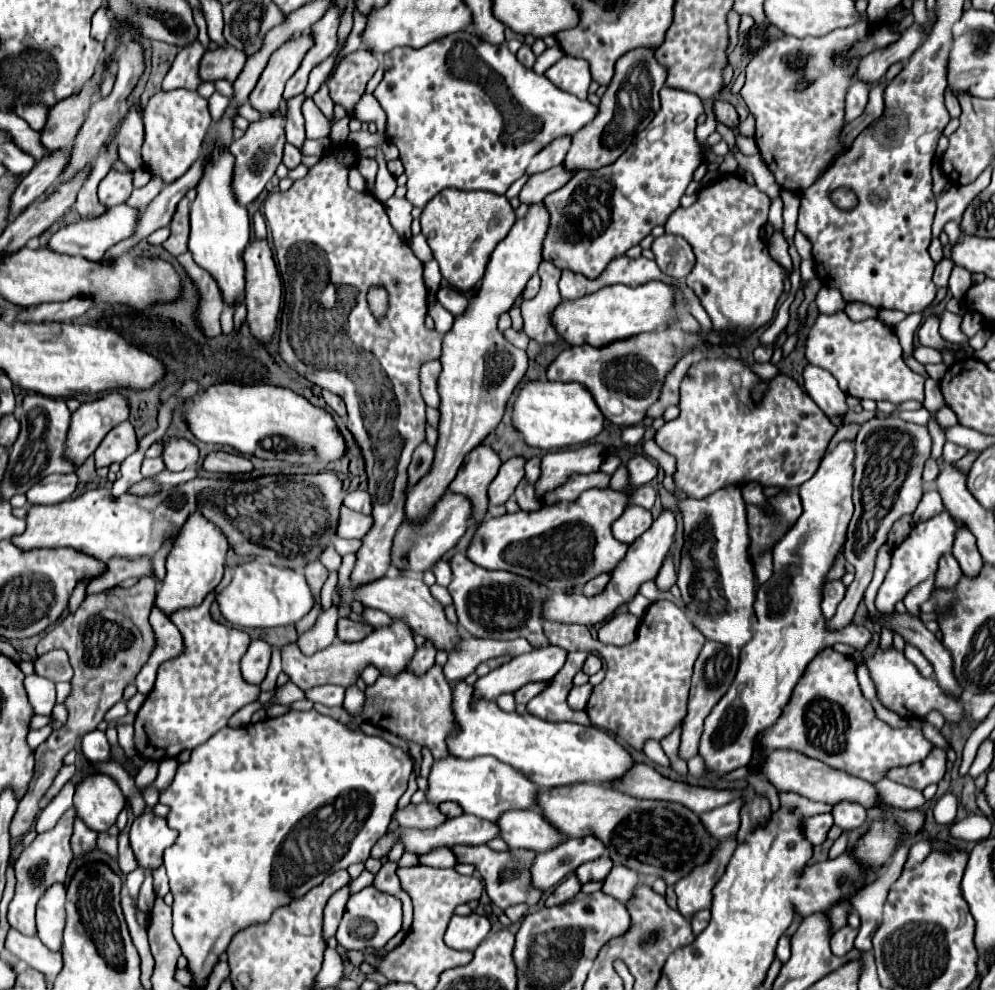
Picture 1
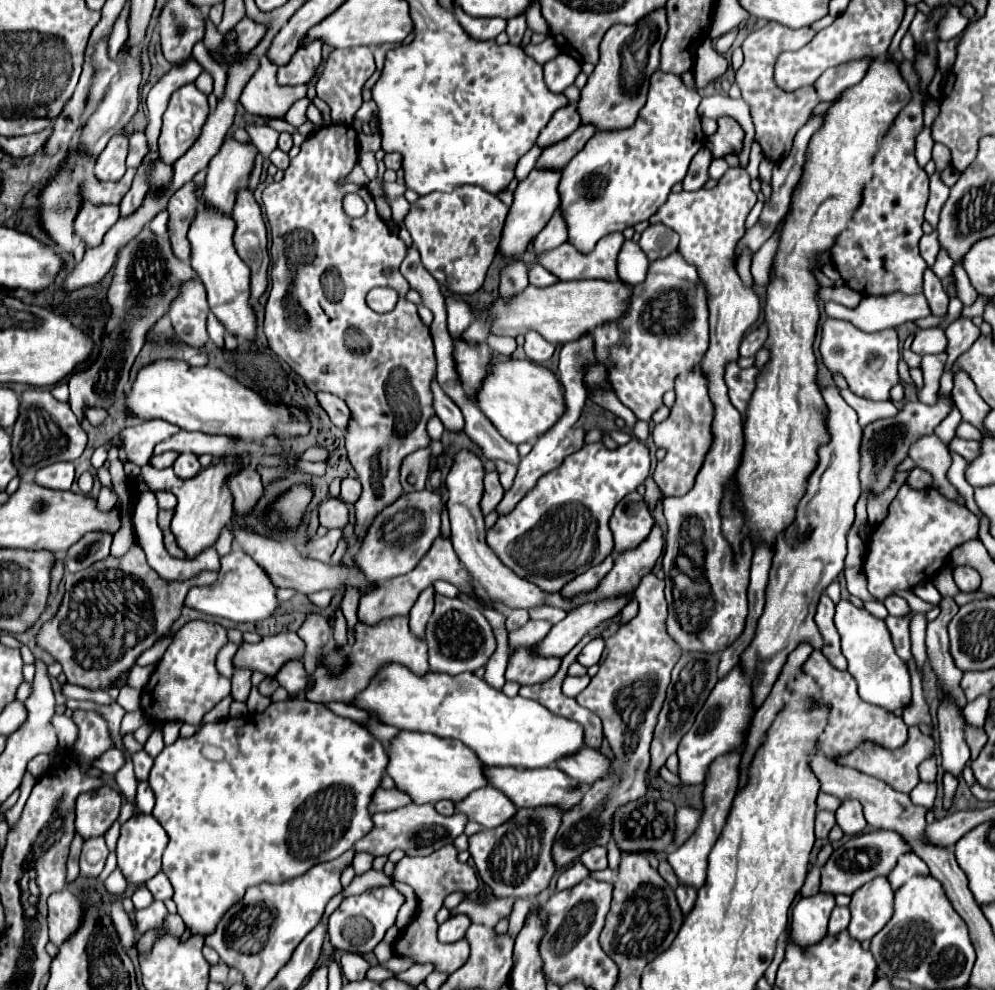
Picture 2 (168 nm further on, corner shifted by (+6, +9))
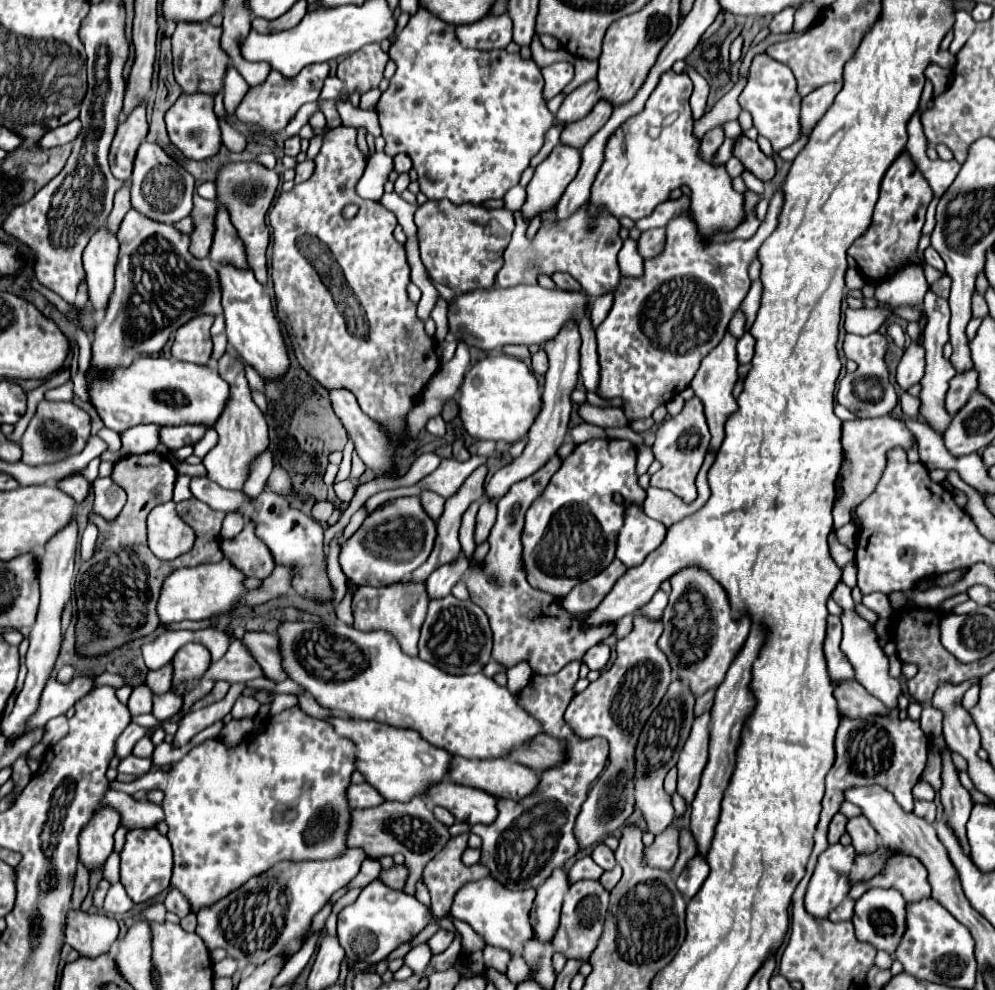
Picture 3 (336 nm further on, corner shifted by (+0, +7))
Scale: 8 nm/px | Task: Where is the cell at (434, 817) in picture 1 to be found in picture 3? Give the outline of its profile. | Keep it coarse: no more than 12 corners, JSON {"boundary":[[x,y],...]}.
{"boundary":[[369,783],[347,787],[353,809],[377,807],[385,799]]}

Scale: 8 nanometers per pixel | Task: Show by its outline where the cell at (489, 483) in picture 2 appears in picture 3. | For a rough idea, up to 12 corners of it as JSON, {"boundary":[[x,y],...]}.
{"boundary":[[483,501],[477,513],[475,543],[487,539],[495,523],[495,507]]}

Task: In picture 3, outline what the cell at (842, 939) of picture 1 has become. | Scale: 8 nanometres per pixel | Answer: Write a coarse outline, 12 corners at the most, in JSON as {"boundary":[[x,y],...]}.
{"boundary":[[847,897],[829,913],[831,921],[849,921],[855,901]]}

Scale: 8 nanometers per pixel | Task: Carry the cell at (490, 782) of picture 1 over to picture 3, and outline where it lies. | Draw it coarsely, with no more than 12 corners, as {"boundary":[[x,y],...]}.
{"boundary":[[327,717],[387,801],[421,797],[451,755],[411,729]]}

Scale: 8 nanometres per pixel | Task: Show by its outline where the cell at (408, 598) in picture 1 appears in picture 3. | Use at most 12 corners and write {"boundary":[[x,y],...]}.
{"boundary":[[251,523],[223,539],[225,559],[245,577],[265,579],[275,561]]}

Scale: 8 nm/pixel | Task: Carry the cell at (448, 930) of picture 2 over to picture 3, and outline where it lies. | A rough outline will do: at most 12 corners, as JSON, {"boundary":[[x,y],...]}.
{"boundary":[[439,931],[427,941],[431,953],[443,953],[453,941],[453,933]]}

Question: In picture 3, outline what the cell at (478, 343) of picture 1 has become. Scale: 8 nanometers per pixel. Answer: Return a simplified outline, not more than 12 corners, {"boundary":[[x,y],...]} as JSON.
{"boundary":[[559,143],[535,169],[521,211],[557,205],[581,151]]}

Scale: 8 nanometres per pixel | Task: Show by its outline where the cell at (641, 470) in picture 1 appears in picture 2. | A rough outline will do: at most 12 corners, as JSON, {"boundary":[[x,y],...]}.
{"boundary":[[591,443],[487,529],[547,593],[613,553],[649,449]]}

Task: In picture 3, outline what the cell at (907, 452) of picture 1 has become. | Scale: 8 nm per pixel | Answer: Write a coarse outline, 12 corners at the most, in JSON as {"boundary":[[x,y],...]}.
{"boundary":[[975,369],[957,373],[947,391],[947,411],[955,415],[977,391]]}

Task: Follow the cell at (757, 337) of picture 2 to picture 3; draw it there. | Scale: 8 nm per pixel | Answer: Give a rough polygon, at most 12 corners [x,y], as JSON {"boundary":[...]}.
{"boundary":[[745,333],[737,341],[737,361],[741,365],[753,359],[755,339]]}

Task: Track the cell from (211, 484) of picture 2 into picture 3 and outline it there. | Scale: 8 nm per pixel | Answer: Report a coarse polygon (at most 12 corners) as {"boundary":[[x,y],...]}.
{"boundary":[[225,351],[229,399],[203,457],[213,483],[243,489],[247,467],[269,445],[245,365]]}

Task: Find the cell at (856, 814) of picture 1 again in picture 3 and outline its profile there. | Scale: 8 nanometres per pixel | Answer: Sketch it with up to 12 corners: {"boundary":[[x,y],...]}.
{"boundary":[[865,815],[849,819],[847,833],[857,855],[879,847],[879,835]]}

